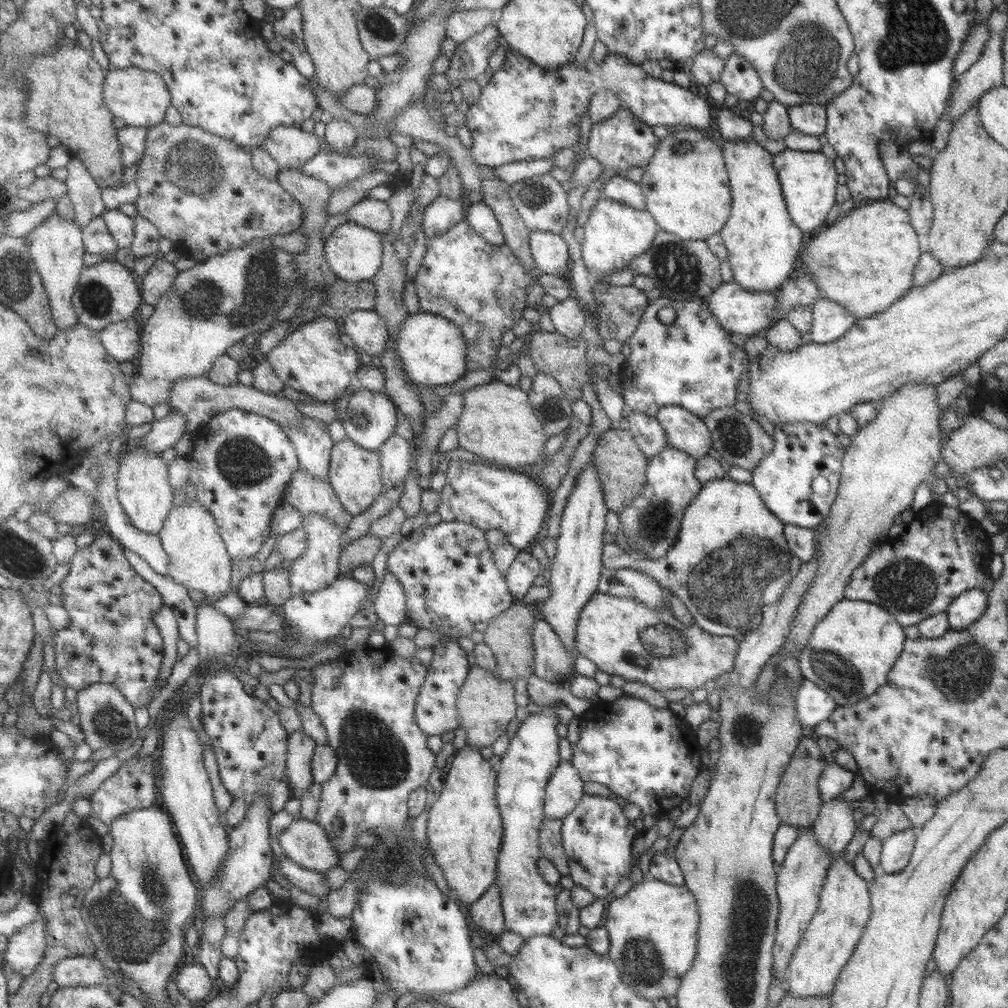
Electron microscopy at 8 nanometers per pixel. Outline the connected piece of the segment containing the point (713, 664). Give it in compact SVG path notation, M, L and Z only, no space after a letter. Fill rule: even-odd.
M598 591L591 596L589 603L583 608L582 615L579 618L577 631L578 654L586 656L587 659L595 664L598 670L605 672L605 674L615 674L615 676L625 678L626 681L642 682L659 693L669 690L669 688L683 688L683 690L688 690L691 693L696 688L703 687L705 682L713 681L719 674L729 672L733 668L737 649L738 643L735 642L732 636L717 636L705 632L695 623L691 623L691 625L680 623L673 616L669 605L665 605L663 609L651 609L637 600L611 596ZM659 623L665 623L669 627L677 629L685 637L685 643L687 643L685 652L679 652L679 654L672 657L658 657L643 648L641 639L639 638L640 631L648 626Z

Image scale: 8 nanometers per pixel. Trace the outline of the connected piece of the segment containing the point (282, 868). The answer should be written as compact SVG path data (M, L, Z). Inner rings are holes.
M285 856L279 859L279 861L275 859L274 864L275 868L290 881L292 886L319 898L332 893L331 888L325 884L325 879L327 879L326 873L305 868L297 864L290 856Z

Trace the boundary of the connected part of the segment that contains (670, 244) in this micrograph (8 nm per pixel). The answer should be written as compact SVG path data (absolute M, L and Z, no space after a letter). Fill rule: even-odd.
M657 232L649 251L643 252L643 255L633 262L627 263L627 267L635 274L652 278L661 297L674 301L690 301L705 300L713 289L719 287L722 283L719 276L719 263L720 261L709 251L704 240L686 241L667 232Z

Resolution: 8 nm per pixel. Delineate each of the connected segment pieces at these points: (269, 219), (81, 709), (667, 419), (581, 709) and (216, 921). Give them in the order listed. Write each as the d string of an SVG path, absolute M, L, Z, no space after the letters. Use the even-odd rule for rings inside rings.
M164 121L162 124L148 129L147 150L144 157L138 164L138 170L135 181L140 190L139 199L136 205L138 214L153 222L159 227L161 235L168 238L175 245L175 249L180 256L188 256L198 262L236 250L243 247L247 242L255 238L270 238L278 234L289 234L298 231L303 226L303 221L307 216L307 212L303 210L302 204L285 188L278 179L271 180L255 168L254 157L252 153L245 152L245 148L235 141L225 139L222 136L209 132L207 129L195 127L194 125L181 124L180 126L172 126Z
M97 683L78 691L76 711L80 715L79 726L86 736L85 743L93 750L110 748L113 751L127 750L139 739L139 728L135 720L136 708L127 700L115 683Z
M679 406L659 407L653 416L667 434L667 445L693 459L705 457L712 449L710 432L699 416Z
M537 673L529 677L529 694L531 700L541 707L548 707L557 701L564 702L577 718L585 714L590 705L588 699L576 697L570 688L549 682L539 677Z
M206 916L201 920L203 934L201 935L200 961L214 981L220 978L222 960L226 958L222 945L228 931L224 916Z

